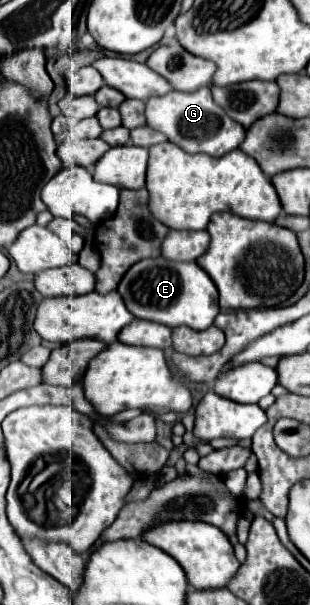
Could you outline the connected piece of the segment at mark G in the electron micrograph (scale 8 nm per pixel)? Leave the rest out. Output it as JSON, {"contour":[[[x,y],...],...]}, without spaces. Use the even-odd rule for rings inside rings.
{"contour":[[[200,87],[192,93],[170,91],[166,95],[146,99],[146,125],[164,133],[168,141],[188,153],[208,153],[212,157],[226,155],[228,151],[236,149],[246,137],[244,127],[230,119],[226,111],[214,103],[210,87]]]}

